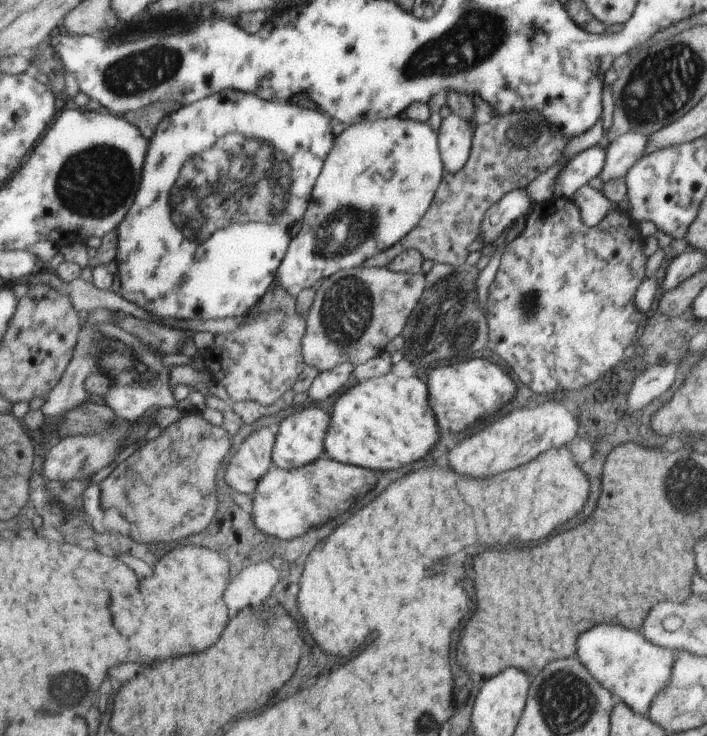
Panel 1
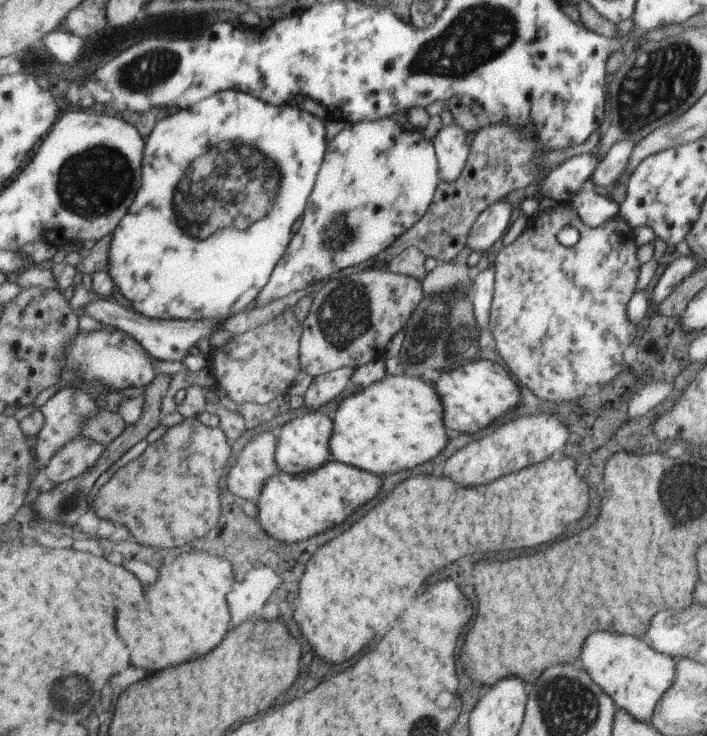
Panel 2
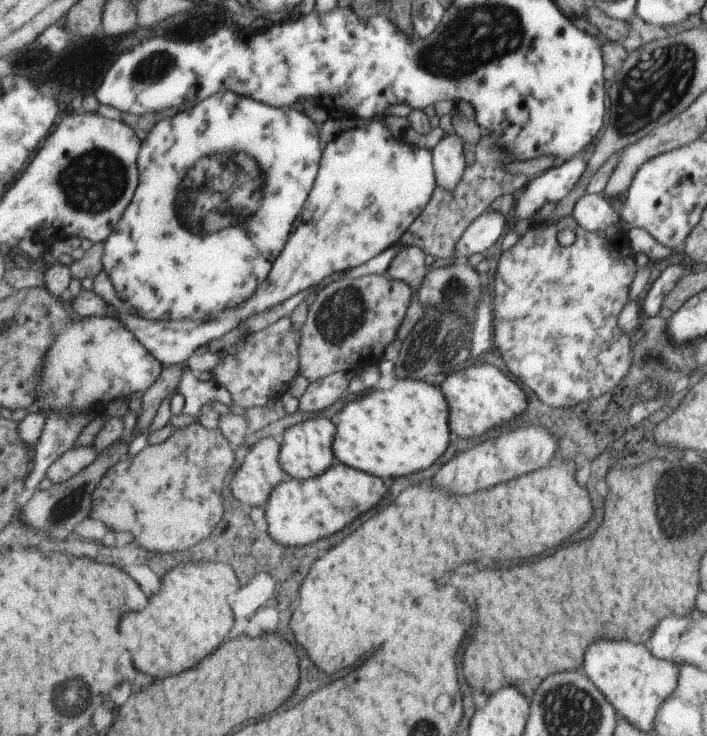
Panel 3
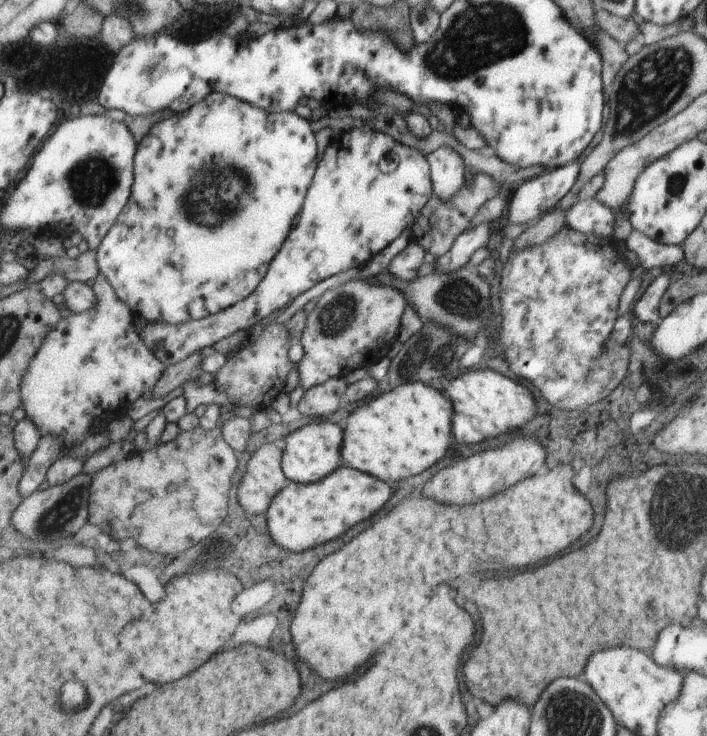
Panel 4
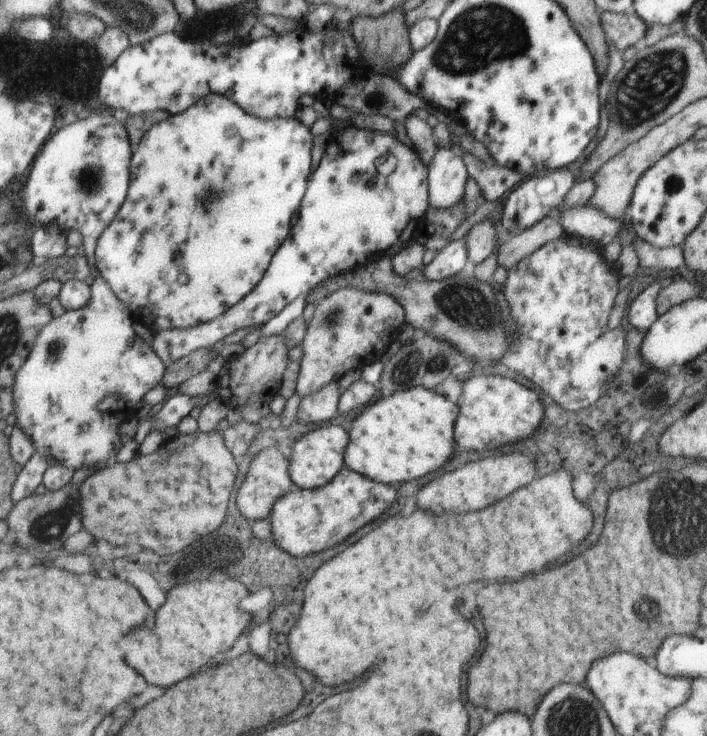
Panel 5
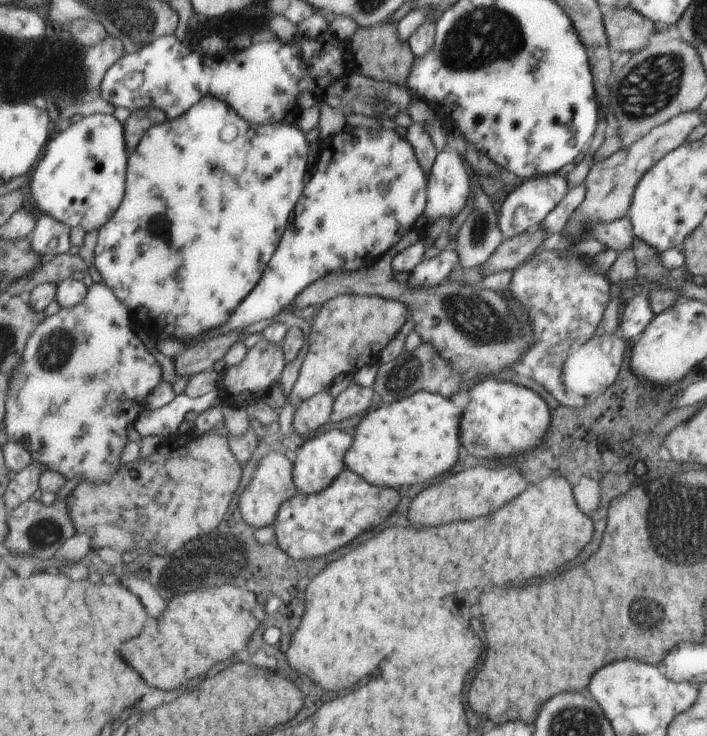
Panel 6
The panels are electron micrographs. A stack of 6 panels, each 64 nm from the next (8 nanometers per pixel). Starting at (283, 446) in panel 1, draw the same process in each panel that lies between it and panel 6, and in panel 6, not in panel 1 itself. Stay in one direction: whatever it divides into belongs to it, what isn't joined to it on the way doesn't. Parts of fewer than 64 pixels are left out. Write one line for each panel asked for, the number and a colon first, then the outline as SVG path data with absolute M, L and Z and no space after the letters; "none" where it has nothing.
2: M311 410L305 416L283 424L279 430L279 446L275 452L275 464L279 472L301 476L325 466L327 460L331 460L331 450L329 450L331 436L333 436L333 420L329 420L323 414L317 414L317 410Z
3: M319 416L287 428L283 432L283 450L281 450L281 466L285 476L295 480L313 480L317 476L323 476L323 472L327 472L335 464L333 454L335 436L337 436L335 422Z
4: M311 422L305 424L285 436L285 448L283 448L283 474L287 476L289 482L297 484L309 484L323 480L327 474L335 472L339 468L341 458L339 458L339 444L343 444L343 428L331 422Z
5: M315 426L311 432L299 436L289 444L289 472L291 472L291 482L297 488L313 490L319 488L327 482L331 482L341 468L345 466L345 448L349 446L349 434L341 430L341 426Z
6: M339 430L321 432L319 436L315 434L315 438L307 440L305 444L301 444L293 452L293 460L295 460L295 486L299 488L299 494L315 496L319 492L325 492L337 480L337 476L345 470L345 454L349 452L351 446L353 446L353 438L347 436L345 432L339 432Z

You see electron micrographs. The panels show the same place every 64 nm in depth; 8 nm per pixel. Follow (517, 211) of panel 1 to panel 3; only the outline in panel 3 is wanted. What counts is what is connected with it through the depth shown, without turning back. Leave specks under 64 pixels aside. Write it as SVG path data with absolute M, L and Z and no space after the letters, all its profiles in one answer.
M489 212L481 214L461 236L455 248L455 258L457 260L467 260L475 254L481 254L489 246L495 244L495 240L503 238L503 216Z

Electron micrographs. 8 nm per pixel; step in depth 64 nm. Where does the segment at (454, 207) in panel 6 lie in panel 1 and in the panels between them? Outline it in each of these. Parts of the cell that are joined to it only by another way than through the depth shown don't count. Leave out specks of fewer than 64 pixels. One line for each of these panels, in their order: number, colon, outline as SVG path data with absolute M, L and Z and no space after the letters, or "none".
1: M457 114L447 116L441 126L439 126L439 154L443 160L443 170L449 174L457 174L461 172L465 166L467 156L471 156L471 148L469 142L471 140L471 128L469 122Z
2: M451 124L447 128L441 128L431 142L435 146L441 182L453 184L461 176L463 166L467 166L463 164L469 160L467 154L471 154L471 150L467 150L471 146L467 146L463 130L457 124Z
3: M447 134L433 150L433 168L435 168L435 184L439 190L453 192L457 184L463 178L463 168L465 168L465 158L463 158L463 148L461 140L455 134Z
4: M437 148L425 156L431 164L431 186L435 188L433 196L437 196L441 202L451 200L451 196L455 196L463 184L465 170L461 158L451 148Z
5: M437 148L429 162L429 208L443 212L453 208L463 196L465 166L457 154Z

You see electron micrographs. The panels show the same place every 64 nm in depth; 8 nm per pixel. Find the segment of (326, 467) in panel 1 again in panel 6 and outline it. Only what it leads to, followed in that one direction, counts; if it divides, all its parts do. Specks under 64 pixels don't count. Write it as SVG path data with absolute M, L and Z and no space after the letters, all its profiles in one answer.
M345 468L325 492L315 496L295 494L291 500L281 504L273 522L277 548L281 548L293 560L325 556L351 542L361 532L381 524L395 510L397 502L399 494L395 490L375 488L359 474Z

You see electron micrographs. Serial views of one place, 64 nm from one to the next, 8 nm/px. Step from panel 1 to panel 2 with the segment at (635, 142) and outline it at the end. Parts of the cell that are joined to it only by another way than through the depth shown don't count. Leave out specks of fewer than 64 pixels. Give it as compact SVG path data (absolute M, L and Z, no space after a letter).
M633 142L615 144L607 152L607 156L597 164L597 170L589 178L589 188L603 186L605 190L611 190L615 180L621 178L621 174L625 172L625 166L627 166L627 160L629 160L629 156L633 152L633 146L635 146Z

